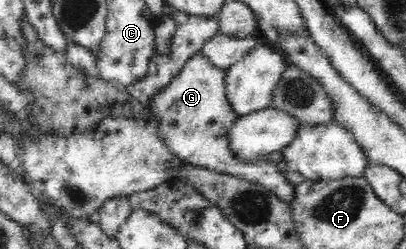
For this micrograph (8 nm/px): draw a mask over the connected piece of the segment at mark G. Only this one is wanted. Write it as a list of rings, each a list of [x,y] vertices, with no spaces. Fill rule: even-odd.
[[[194,54],[180,70],[177,76],[162,91],[156,92],[150,99],[147,109],[155,115],[157,119],[158,135],[162,138],[165,146],[185,164],[210,169],[213,171],[234,174],[236,177],[247,179],[251,182],[262,184],[262,186],[274,192],[280,200],[286,204],[293,204],[294,185],[286,182],[284,177],[284,167],[278,163],[275,165],[262,156],[256,164],[240,162],[238,157],[233,154],[229,146],[229,129],[233,126],[238,115],[229,104],[225,92],[226,70],[214,67],[207,57]]]

